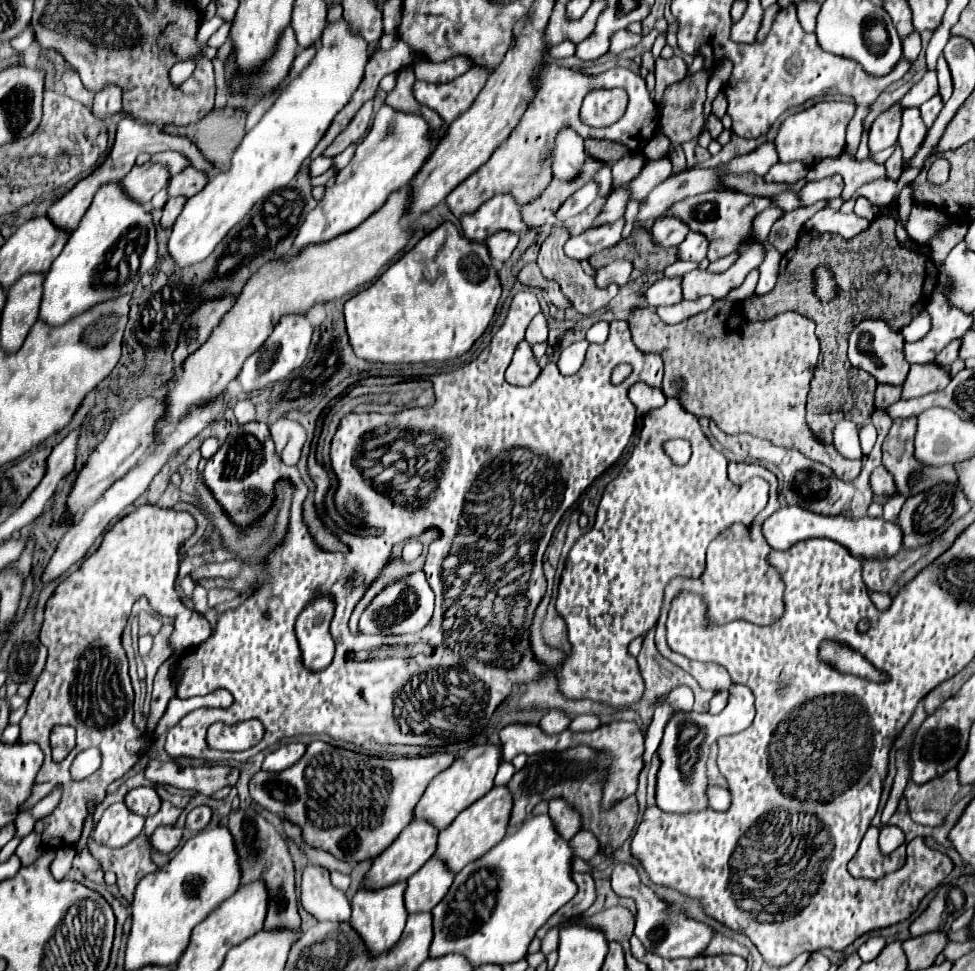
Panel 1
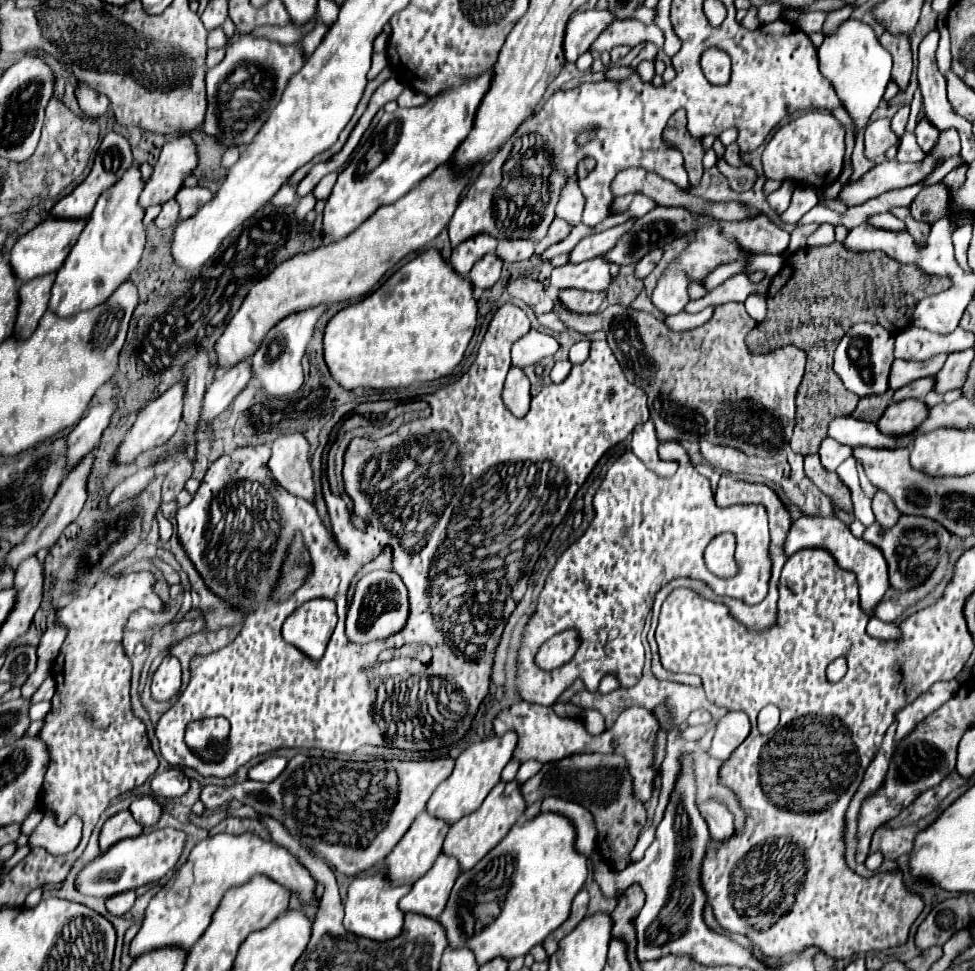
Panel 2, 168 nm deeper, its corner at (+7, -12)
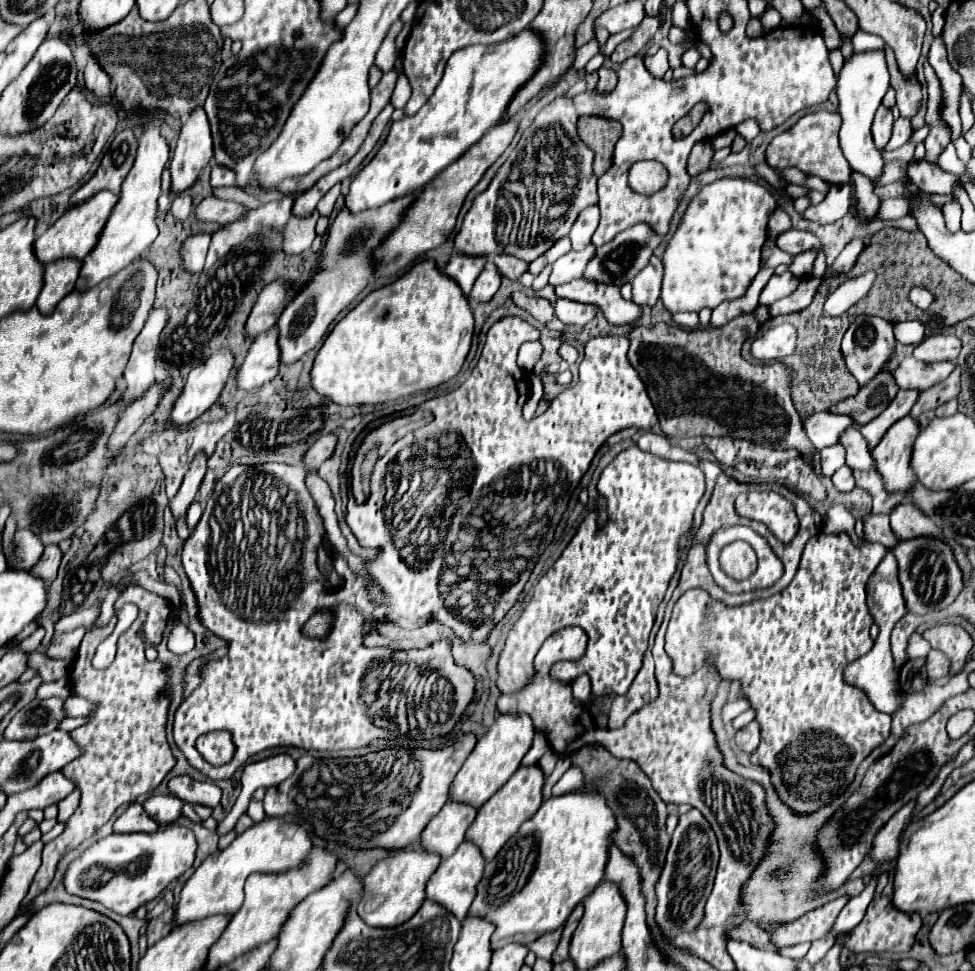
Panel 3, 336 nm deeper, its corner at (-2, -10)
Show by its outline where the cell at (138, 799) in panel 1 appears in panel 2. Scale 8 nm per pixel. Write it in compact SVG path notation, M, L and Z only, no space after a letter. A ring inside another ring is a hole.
M143 796L143 798L137 798L135 802L131 802L129 812L133 814L133 818L135 818L141 826L153 828L153 826L159 822L159 818L161 818L163 808L161 808L161 804L159 804L155 798Z

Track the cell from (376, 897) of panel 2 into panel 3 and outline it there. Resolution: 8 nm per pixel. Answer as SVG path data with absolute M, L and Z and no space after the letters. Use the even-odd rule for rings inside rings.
M422 848L388 854L364 878L366 896L358 904L358 916L368 926L374 926L374 928L394 928L394 926L406 922L422 906L422 902L426 898L426 894L424 894L426 882L434 874L434 870L440 866L440 862L442 862L442 858L438 854L422 850Z

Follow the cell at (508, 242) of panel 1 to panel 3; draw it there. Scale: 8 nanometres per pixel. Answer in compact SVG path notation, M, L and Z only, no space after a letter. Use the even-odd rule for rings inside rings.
M488 260L488 262L484 264L484 270L482 270L480 278L474 282L474 288L472 288L470 296L468 296L468 300L488 302L488 300L496 294L498 286L500 286L500 280L502 280L502 276L498 274L498 270L496 270L496 266L492 264L492 260Z

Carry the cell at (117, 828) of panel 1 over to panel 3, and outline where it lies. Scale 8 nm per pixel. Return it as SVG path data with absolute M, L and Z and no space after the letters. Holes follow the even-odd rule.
M134 802L126 808L126 812L114 822L114 832L156 832L158 824L146 814L142 804Z

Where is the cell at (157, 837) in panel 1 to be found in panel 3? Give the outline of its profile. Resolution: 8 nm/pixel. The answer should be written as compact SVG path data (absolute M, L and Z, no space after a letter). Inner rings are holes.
M176 824L158 828L152 834L110 834L72 860L64 874L64 888L74 896L100 902L108 910L128 916L146 902L158 898L172 880L192 868L194 852L194 834Z

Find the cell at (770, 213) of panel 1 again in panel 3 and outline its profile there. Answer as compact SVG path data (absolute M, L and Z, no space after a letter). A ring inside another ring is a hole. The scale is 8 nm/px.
M830 186L826 198L820 204L810 206L804 212L804 218L820 222L820 224L830 224L840 220L842 216L848 214L848 204L850 204L848 194L850 194L848 186Z

